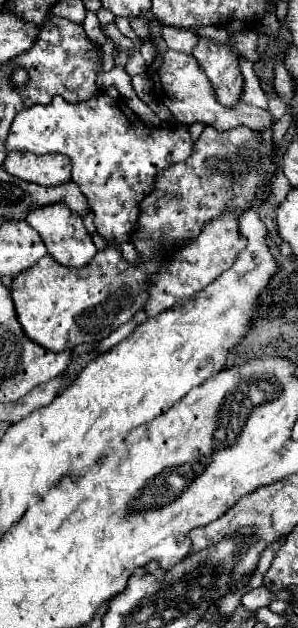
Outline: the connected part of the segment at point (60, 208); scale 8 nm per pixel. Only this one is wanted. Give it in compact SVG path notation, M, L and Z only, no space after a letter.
M51 204L47 208L45 206L43 208L35 208L33 212L27 214L25 222L29 222L29 226L39 232L39 236L43 238L43 242L47 246L49 256L55 262L59 262L61 266L67 266L67 268L83 268L97 254L97 248L95 248L89 232L83 226L83 220L75 212L71 212L65 204Z

